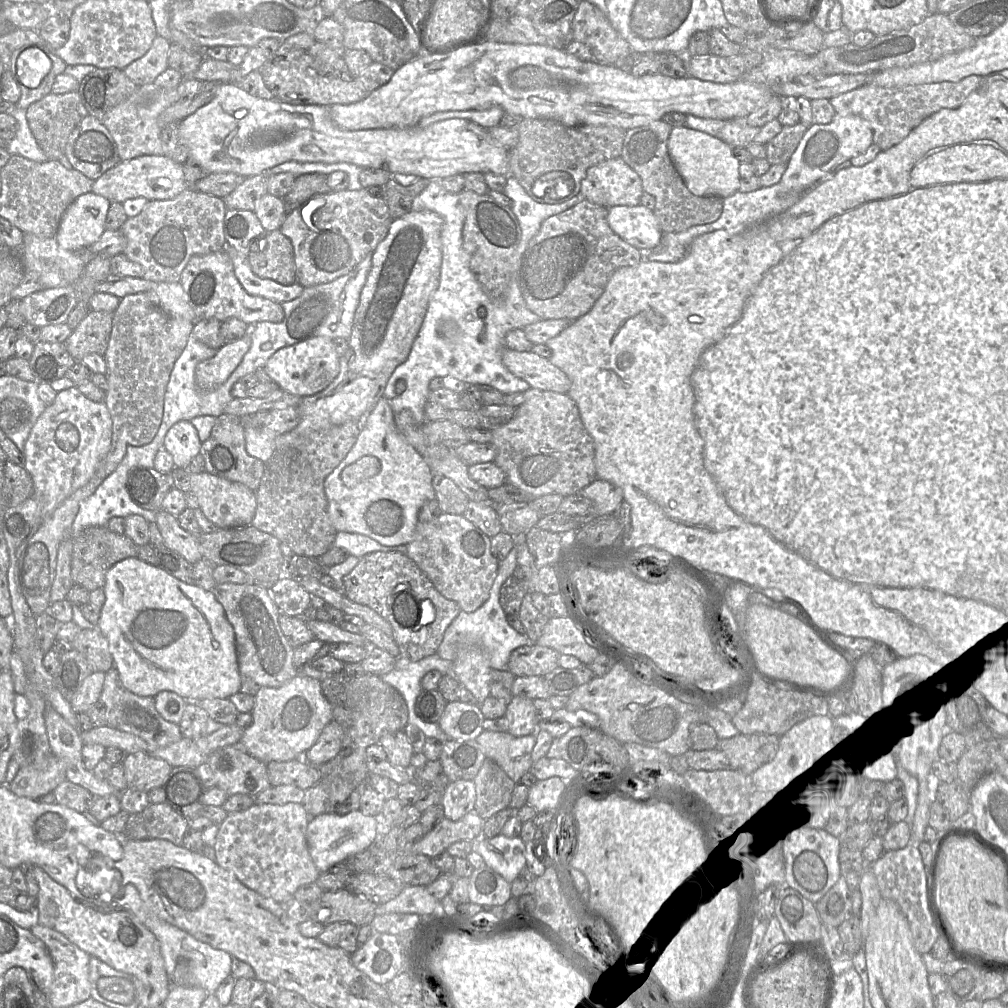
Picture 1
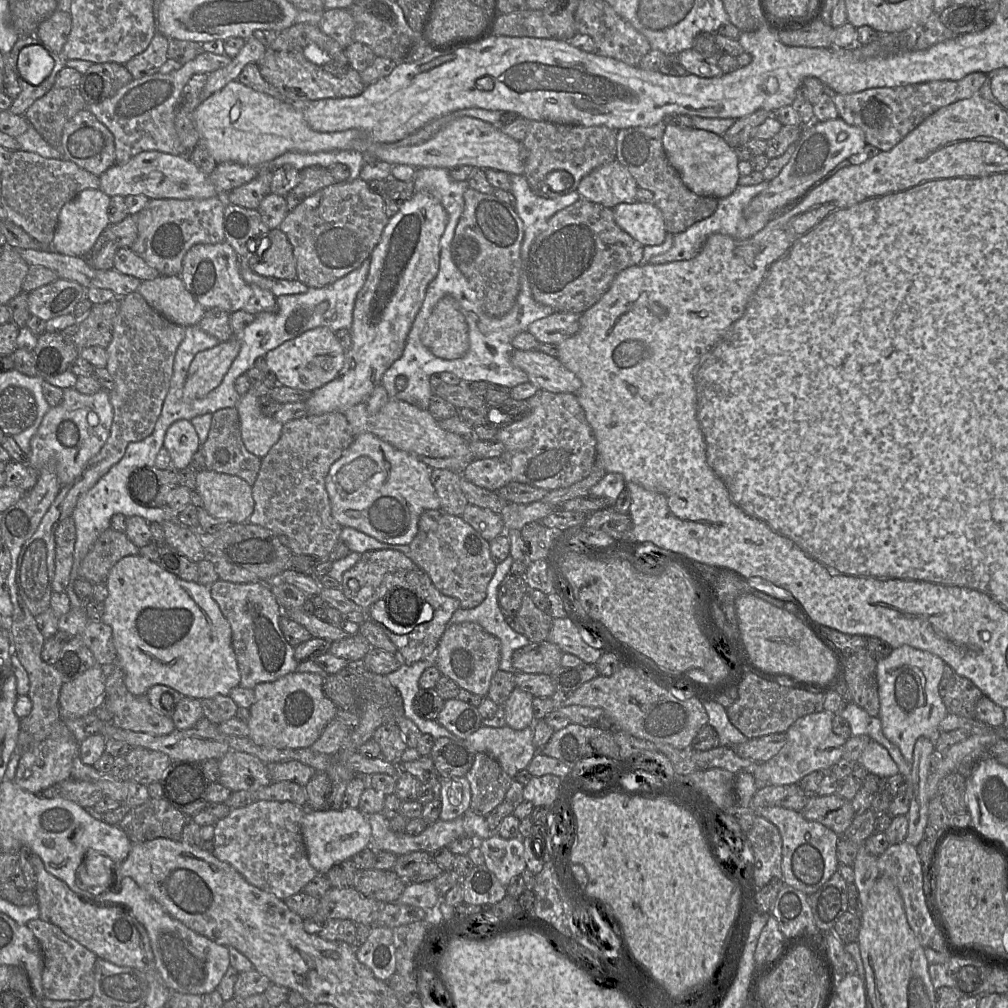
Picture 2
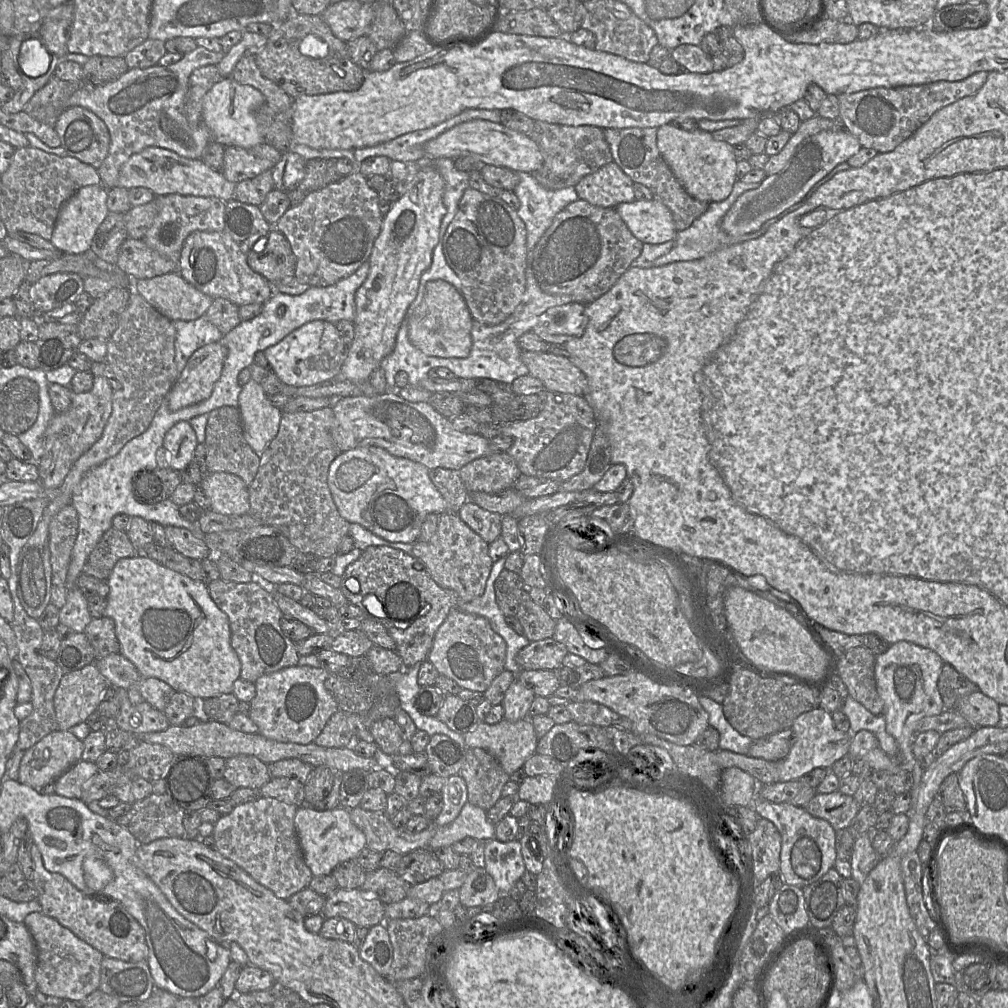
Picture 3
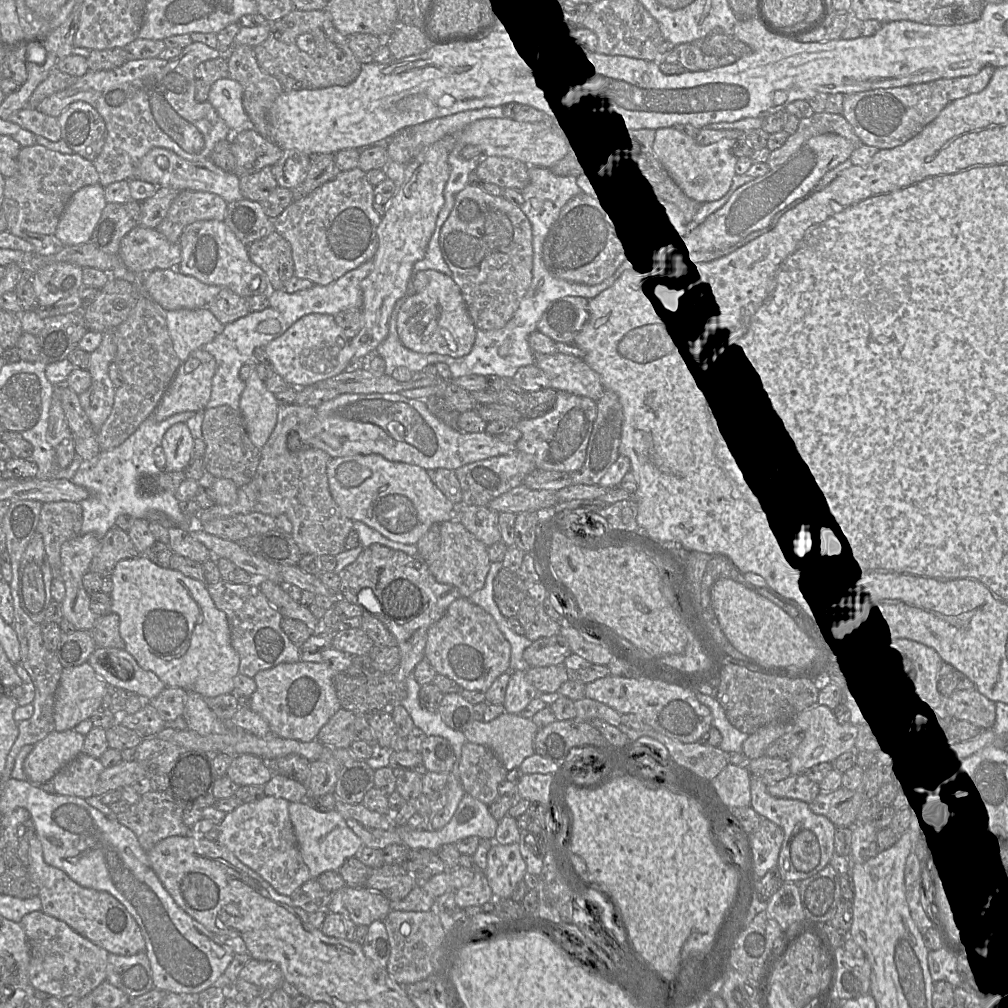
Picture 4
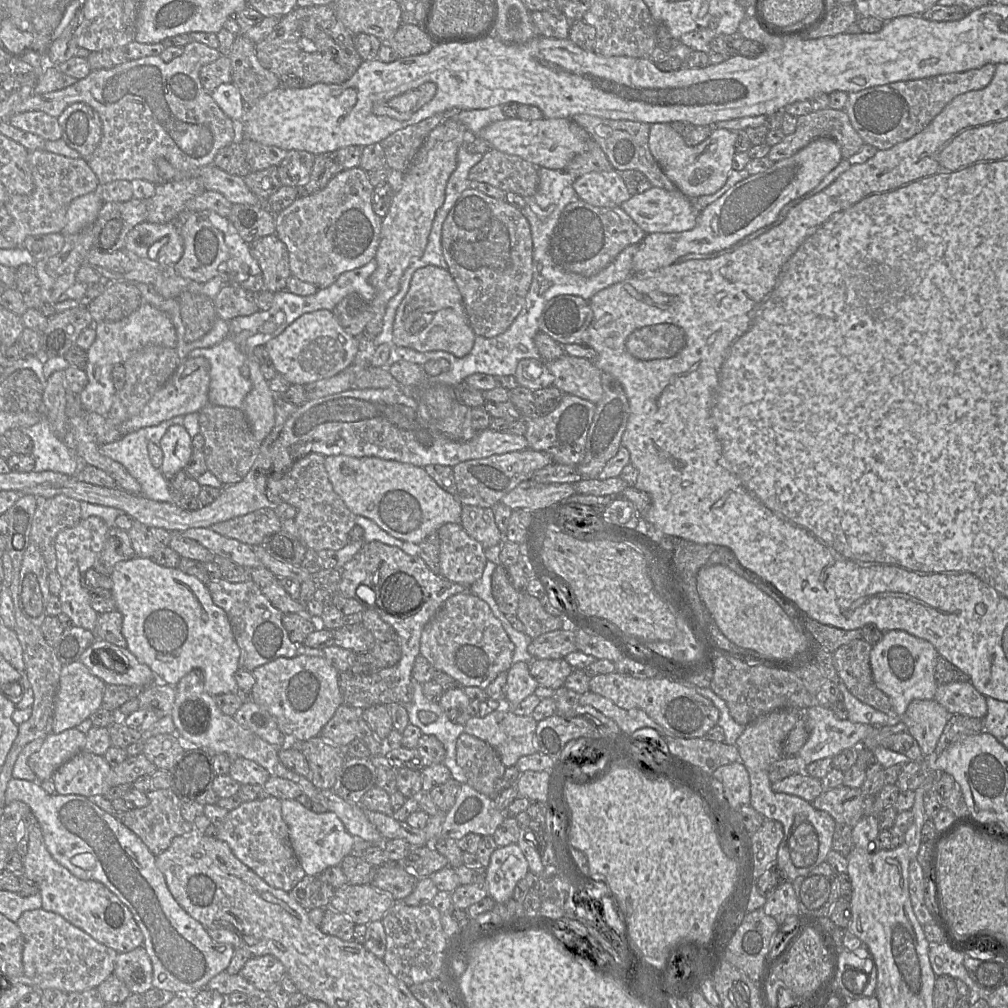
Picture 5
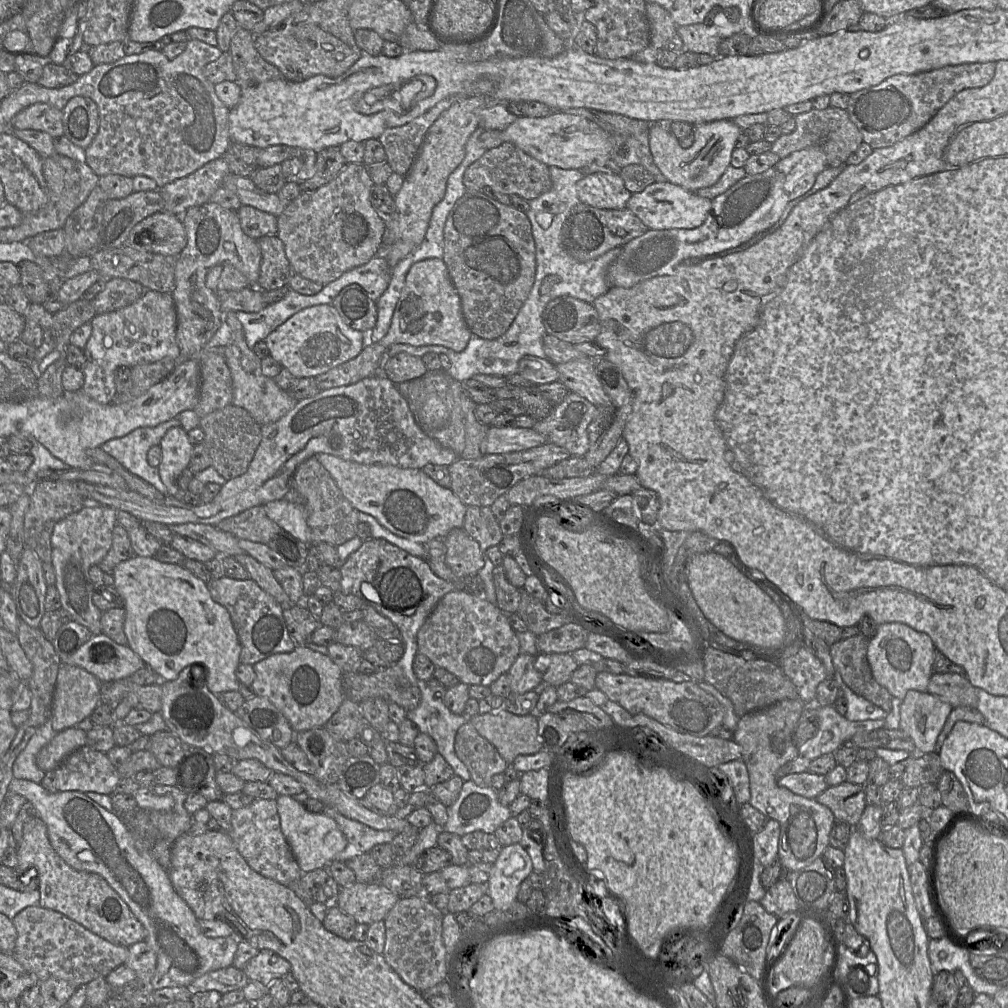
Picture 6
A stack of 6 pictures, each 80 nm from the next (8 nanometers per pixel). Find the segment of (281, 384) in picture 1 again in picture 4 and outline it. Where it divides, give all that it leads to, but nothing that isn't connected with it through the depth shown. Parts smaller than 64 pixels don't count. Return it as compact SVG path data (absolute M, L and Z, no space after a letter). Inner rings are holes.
M313 313L296 321L284 334L269 342L264 350L273 370L289 386L303 388L334 377L352 367L352 348L349 339L332 315Z

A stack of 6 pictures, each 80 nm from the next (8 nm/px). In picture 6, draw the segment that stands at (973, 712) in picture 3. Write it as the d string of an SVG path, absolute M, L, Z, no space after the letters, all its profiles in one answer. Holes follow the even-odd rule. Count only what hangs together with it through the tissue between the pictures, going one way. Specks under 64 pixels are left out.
M933 673L928 692L955 707L977 708L978 697L975 687L967 677L956 673Z

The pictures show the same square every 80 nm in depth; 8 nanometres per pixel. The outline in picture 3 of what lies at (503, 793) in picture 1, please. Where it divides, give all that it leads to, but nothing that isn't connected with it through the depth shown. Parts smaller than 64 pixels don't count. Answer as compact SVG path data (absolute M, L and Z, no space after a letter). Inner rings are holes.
M467 748L459 775L466 782L468 802L485 811L501 798L502 789L510 780L498 760L482 748Z

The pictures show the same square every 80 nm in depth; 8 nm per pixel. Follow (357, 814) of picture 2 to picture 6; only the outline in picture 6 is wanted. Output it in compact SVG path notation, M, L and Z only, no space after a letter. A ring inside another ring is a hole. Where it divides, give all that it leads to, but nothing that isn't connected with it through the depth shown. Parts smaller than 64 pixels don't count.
M291 796L276 799L281 831L303 873L326 868L347 846L347 839L336 821L323 813L311 813Z

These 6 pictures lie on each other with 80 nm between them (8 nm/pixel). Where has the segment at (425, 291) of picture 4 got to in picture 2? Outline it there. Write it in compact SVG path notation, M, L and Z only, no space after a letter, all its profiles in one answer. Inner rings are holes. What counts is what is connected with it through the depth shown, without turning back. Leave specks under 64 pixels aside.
M447 295L439 300L421 332L421 342L438 358L463 357L470 347L469 328L458 301Z

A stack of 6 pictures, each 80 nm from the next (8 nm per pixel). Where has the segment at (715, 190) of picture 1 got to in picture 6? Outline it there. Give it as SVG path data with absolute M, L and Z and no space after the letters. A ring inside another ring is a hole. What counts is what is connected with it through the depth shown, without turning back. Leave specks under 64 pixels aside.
M718 120L692 124L694 143L689 148L682 148L668 129L666 123L651 123L649 148L653 160L667 181L695 192L698 189L714 185L730 165L735 143L742 129L731 120Z

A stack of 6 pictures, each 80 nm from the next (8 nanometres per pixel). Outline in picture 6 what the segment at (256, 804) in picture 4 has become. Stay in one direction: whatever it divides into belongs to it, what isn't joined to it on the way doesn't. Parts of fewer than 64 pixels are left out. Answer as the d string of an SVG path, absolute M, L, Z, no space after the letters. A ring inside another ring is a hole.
M255 799L251 804L233 810L231 828L227 833L234 841L239 853L243 856L248 865L259 874L286 886L292 886L303 875L303 872L281 831L276 800Z

